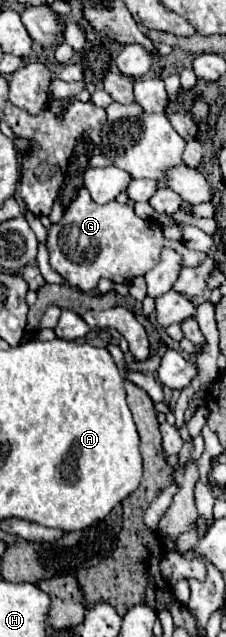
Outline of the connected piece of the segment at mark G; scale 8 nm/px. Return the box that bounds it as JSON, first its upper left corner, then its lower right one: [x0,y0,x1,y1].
[46,188,206,292]

